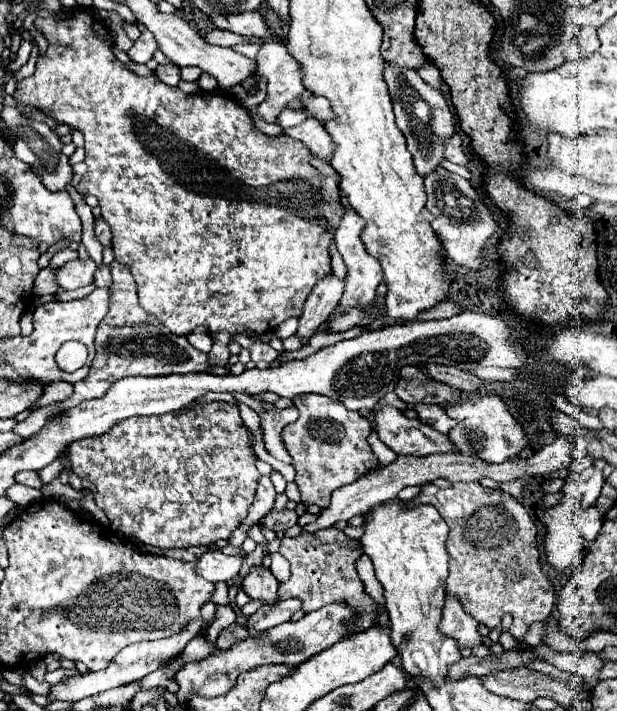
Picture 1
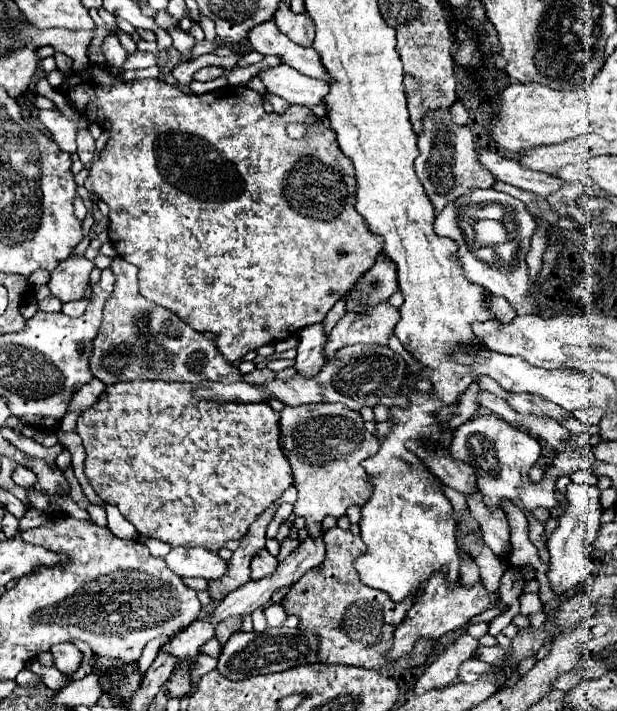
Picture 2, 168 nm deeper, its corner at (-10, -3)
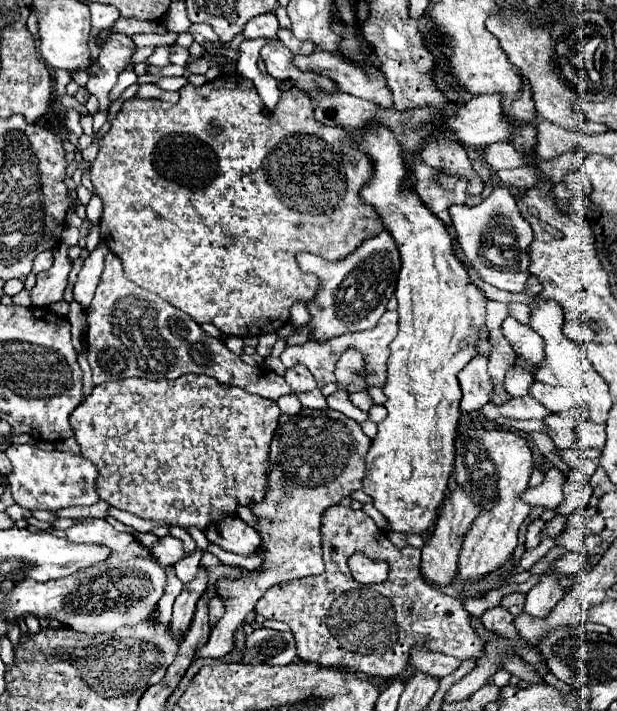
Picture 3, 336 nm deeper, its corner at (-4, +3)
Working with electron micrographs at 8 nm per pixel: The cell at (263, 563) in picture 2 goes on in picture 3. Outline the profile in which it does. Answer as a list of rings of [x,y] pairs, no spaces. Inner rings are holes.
[[[239,517],[237,521],[225,521],[221,529],[209,529],[207,539],[225,551],[245,555],[245,557],[255,555],[257,549],[261,547],[259,533],[247,523],[243,523]]]

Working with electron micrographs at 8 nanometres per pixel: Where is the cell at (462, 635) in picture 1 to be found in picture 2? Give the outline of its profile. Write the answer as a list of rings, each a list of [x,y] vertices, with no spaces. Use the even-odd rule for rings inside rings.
[[[459,635],[451,645],[447,645],[435,661],[431,661],[421,677],[415,683],[415,695],[423,695],[431,689],[445,687],[457,679],[459,665],[473,655],[473,651],[479,647],[479,641],[471,635]]]

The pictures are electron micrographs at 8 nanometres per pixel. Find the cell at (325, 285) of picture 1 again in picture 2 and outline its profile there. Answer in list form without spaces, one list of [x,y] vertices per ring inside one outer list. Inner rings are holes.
[[[311,325],[299,331],[301,335],[301,345],[297,347],[297,357],[295,357],[295,371],[301,377],[315,377],[325,359],[323,359],[323,343],[327,341],[327,335],[323,333],[321,325]]]

